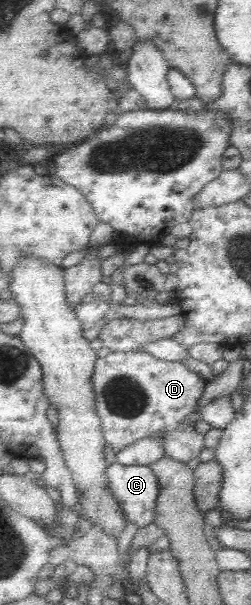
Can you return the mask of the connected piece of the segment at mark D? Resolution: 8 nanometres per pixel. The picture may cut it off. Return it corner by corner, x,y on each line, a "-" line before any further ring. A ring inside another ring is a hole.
114,351
104,359
98,358
93,373
96,410
102,418
102,432
112,455
118,456
128,445
142,439
157,439
163,455
182,464
198,457
205,447
204,434
196,430
198,420
190,420
204,396
207,381
199,373
191,371
181,361
161,361
140,351

